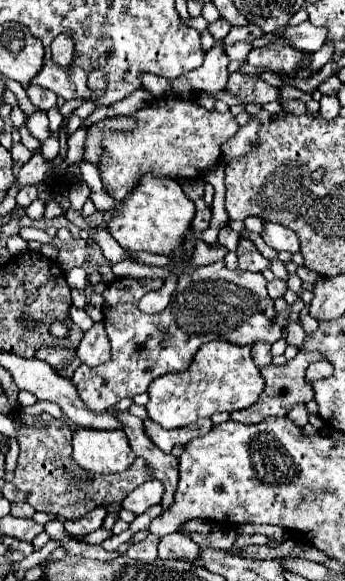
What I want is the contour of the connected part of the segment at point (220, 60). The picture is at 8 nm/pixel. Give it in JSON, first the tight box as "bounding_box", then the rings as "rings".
{"bounding_box":[171,43,228,95],"rings":[[[214,43],[214,47],[206,53],[202,67],[171,80],[171,91],[196,87],[200,91],[216,95],[224,91],[226,81],[228,81],[228,57],[224,51],[224,43]]]}

